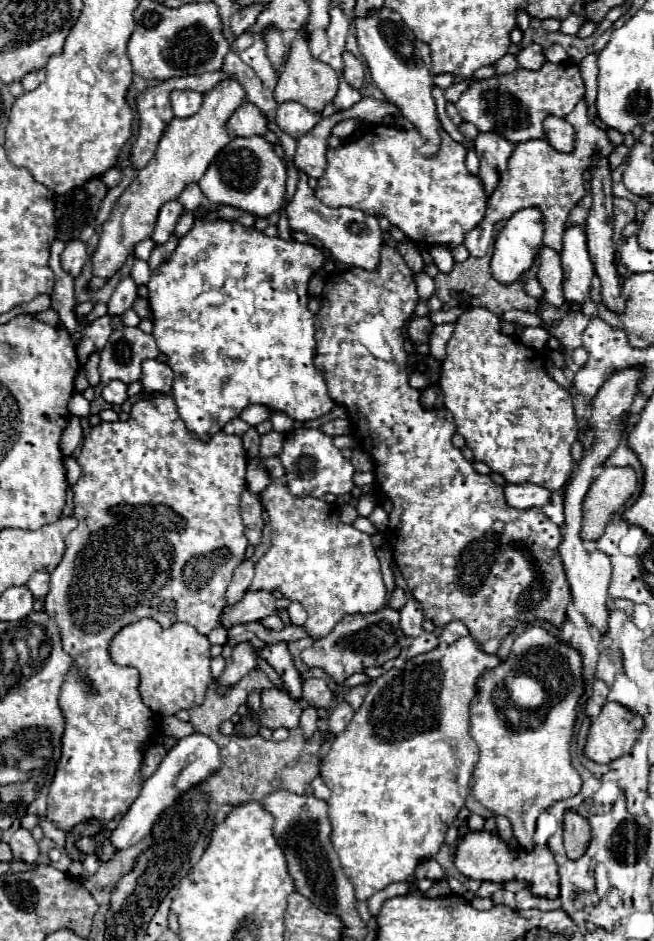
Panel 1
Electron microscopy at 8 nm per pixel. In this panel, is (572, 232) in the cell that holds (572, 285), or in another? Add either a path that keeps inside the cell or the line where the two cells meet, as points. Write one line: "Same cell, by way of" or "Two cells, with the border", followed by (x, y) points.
Same cell, by way of (573, 259)

